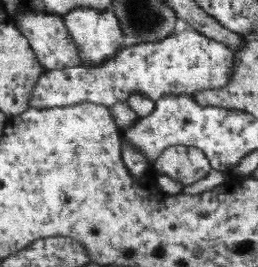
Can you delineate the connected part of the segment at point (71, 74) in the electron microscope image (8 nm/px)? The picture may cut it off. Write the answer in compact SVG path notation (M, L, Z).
M185 30L179 34L174 33L162 41L124 47L118 53L115 53L113 58L107 59L103 64L93 68L80 65L53 71L46 70L35 83L27 106L44 110L90 102L110 108L118 101L127 102L132 93L142 93L154 101L160 99L160 97L166 97L166 95L193 96L200 89L224 87L232 75L232 63L234 63L234 51L226 44L208 39L196 30Z

